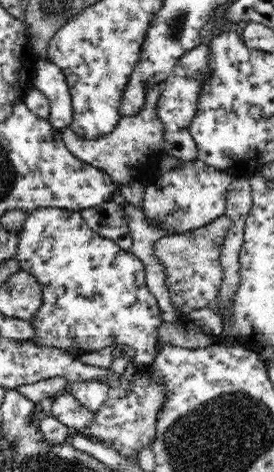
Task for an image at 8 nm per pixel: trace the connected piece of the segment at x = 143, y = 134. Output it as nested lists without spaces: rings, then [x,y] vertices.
[[[160,83],[146,88],[146,102],[140,112],[132,116],[124,116],[118,121],[117,127],[110,134],[101,136],[96,140],[79,137],[70,127],[60,129],[64,144],[68,151],[85,164],[90,164],[116,180],[116,185],[130,183],[132,174],[128,164],[148,164],[154,156],[162,154],[162,141],[165,140],[165,128],[157,116],[157,100],[161,95]]]

